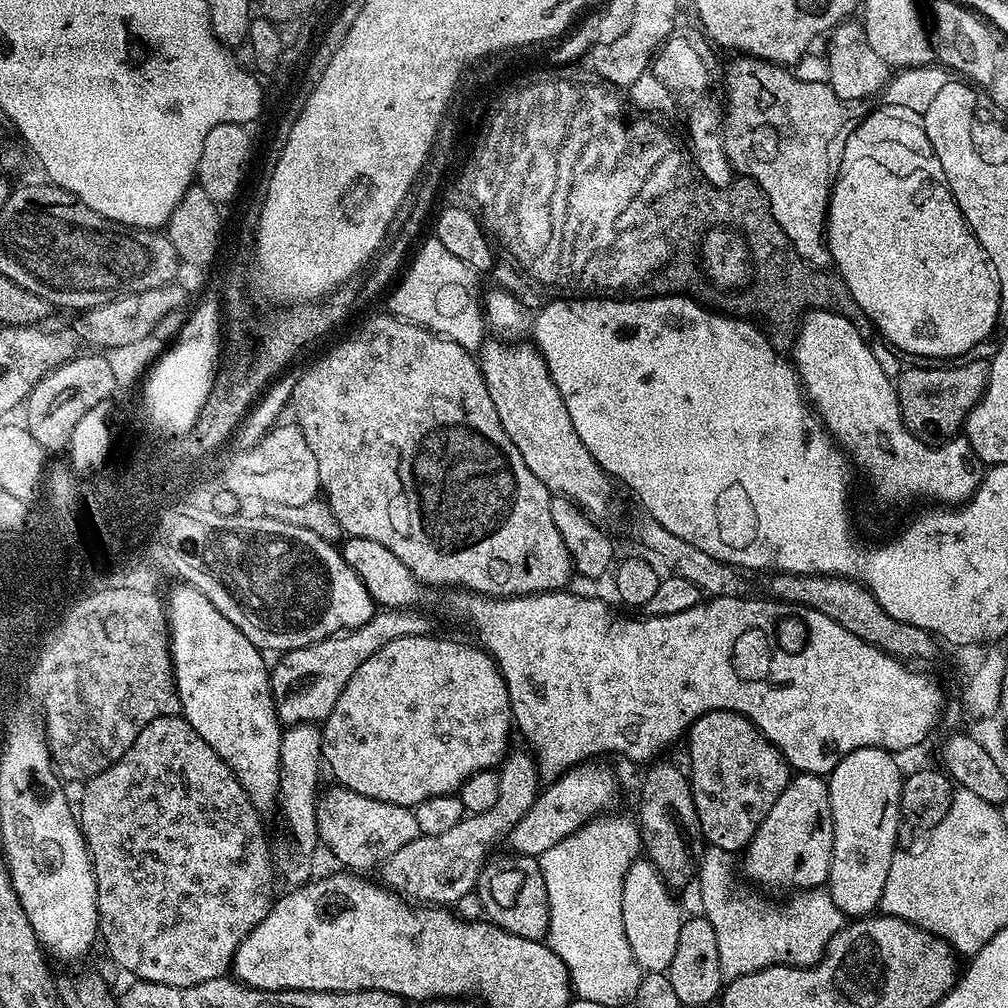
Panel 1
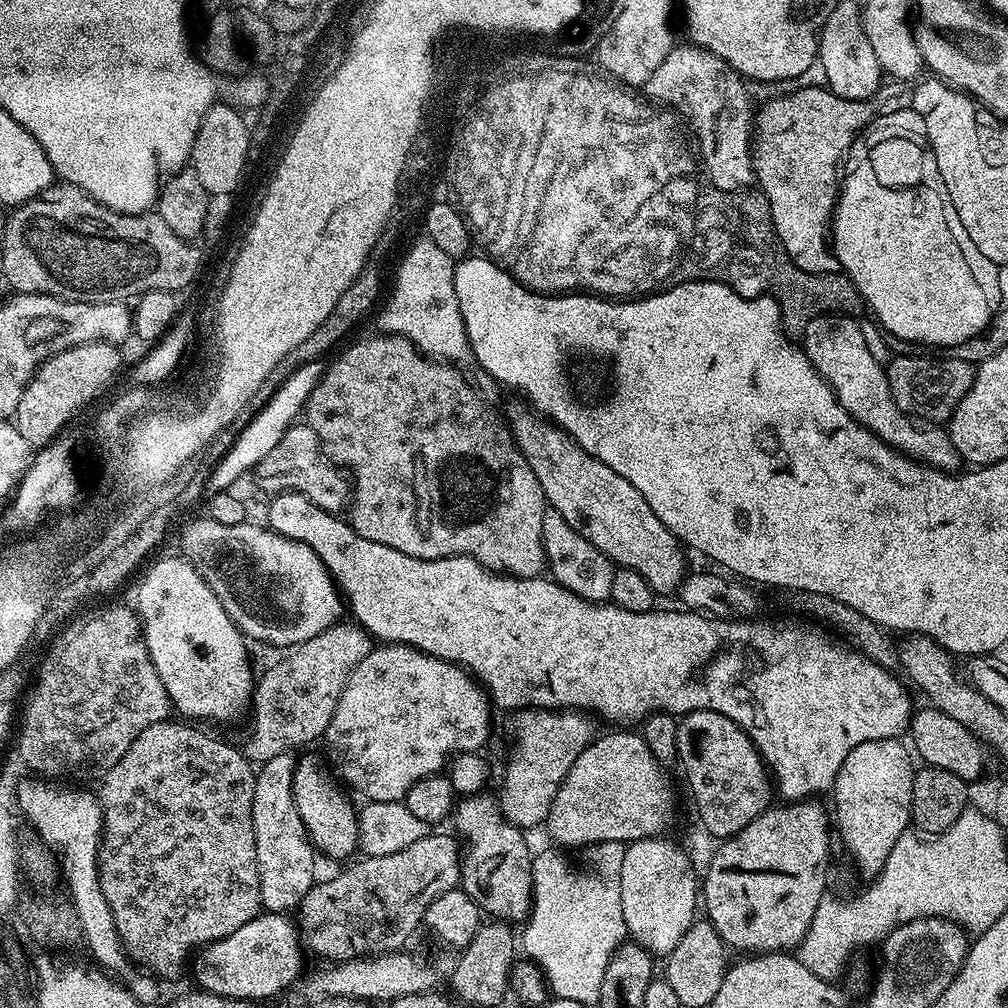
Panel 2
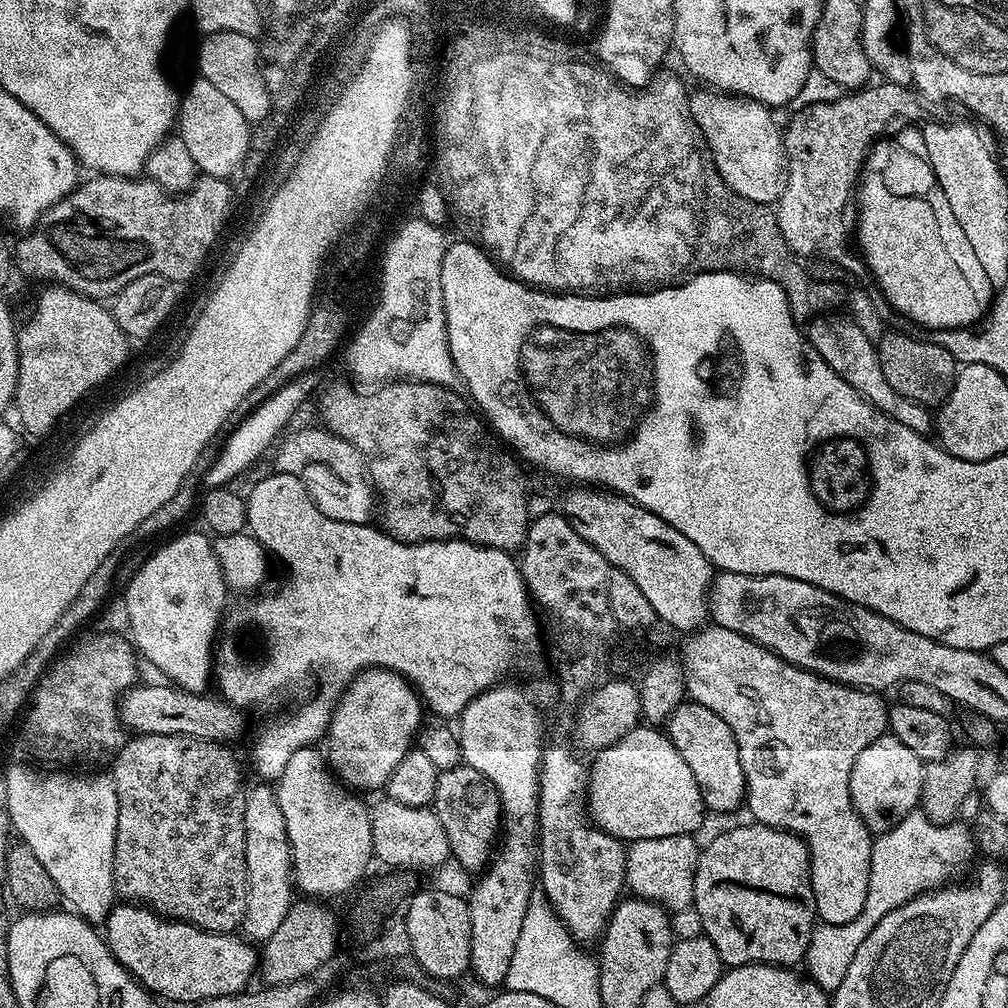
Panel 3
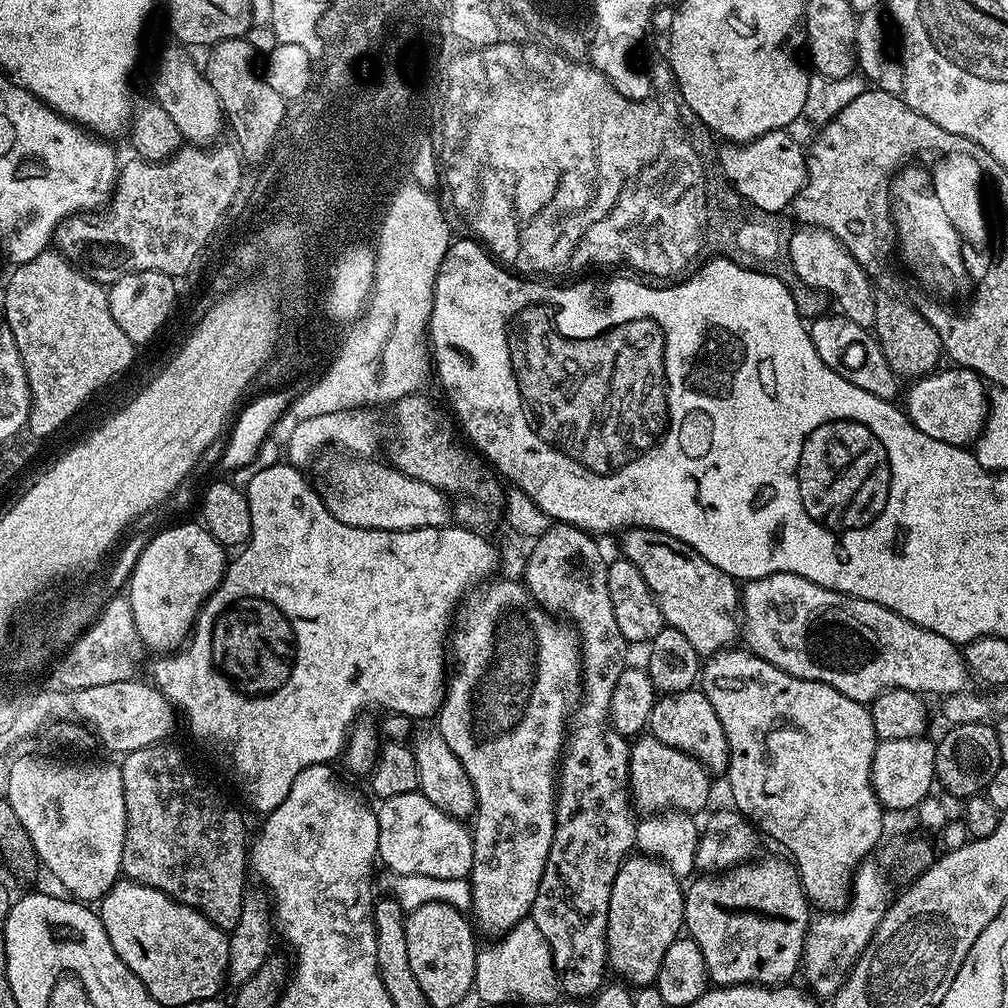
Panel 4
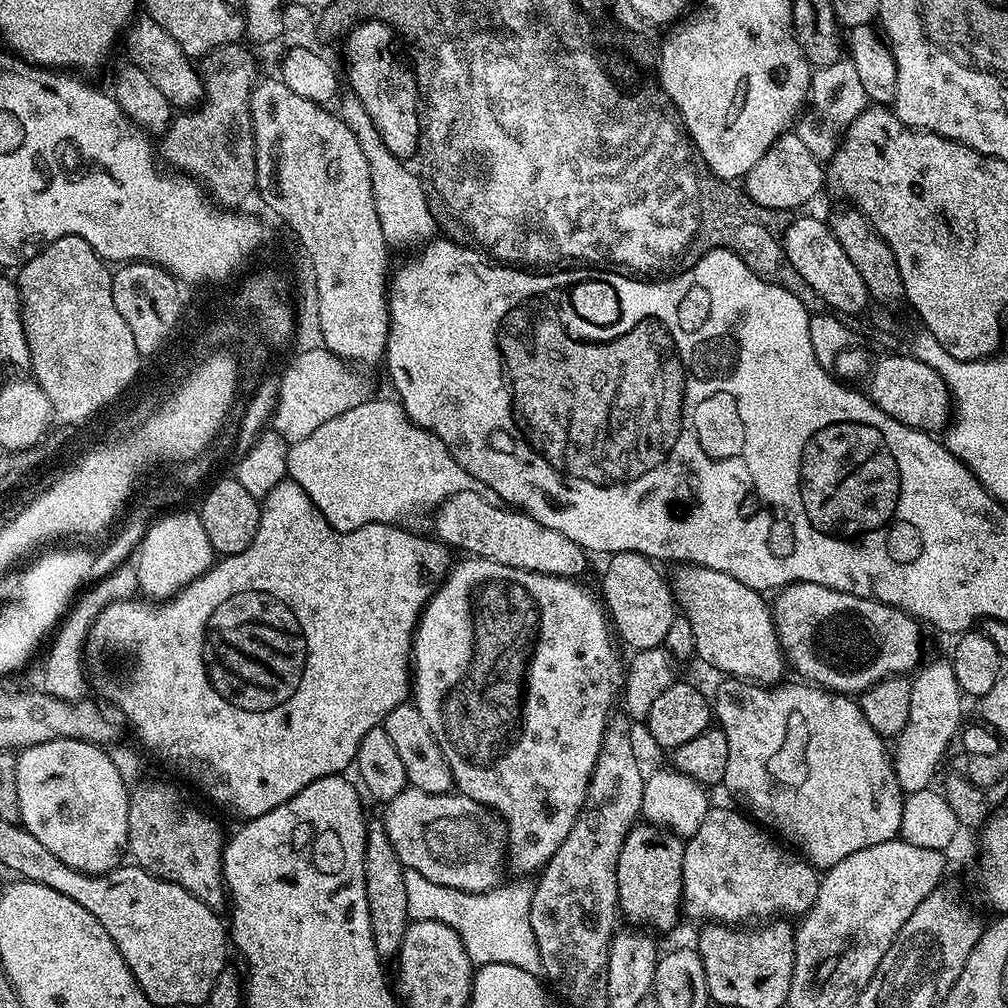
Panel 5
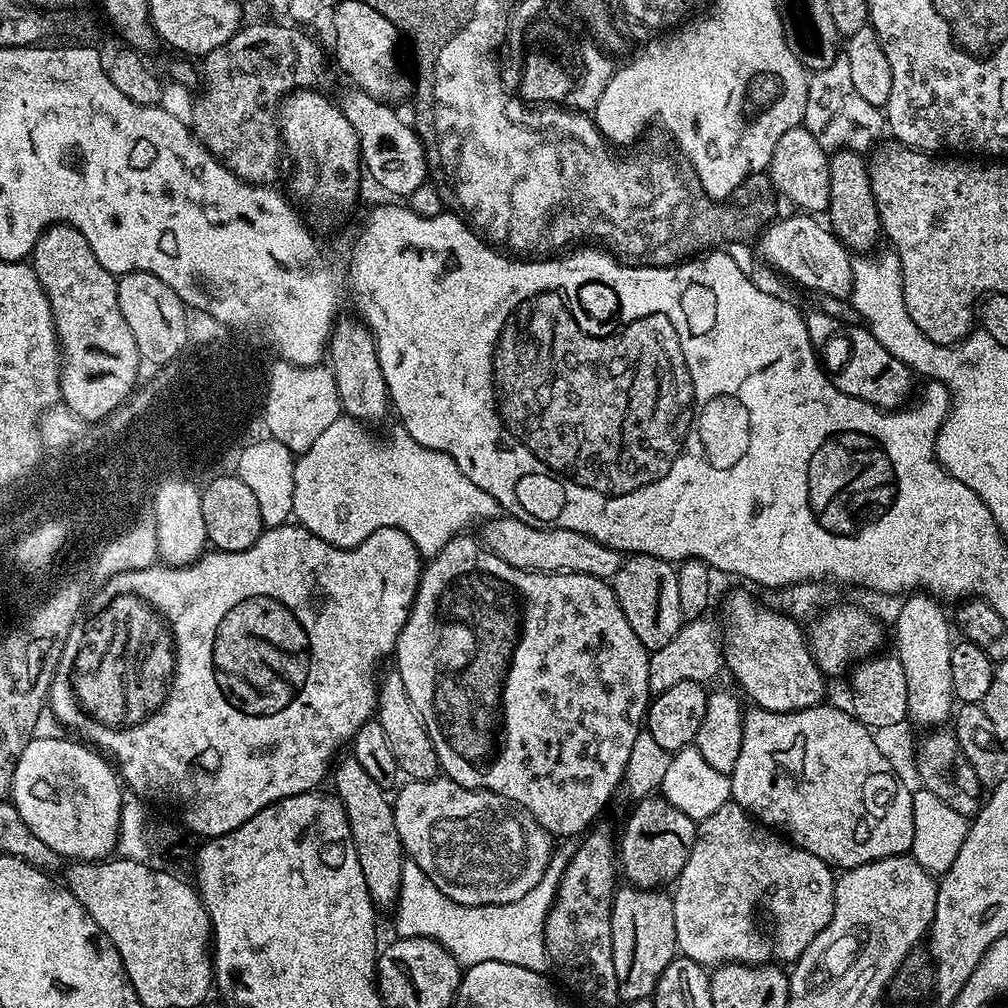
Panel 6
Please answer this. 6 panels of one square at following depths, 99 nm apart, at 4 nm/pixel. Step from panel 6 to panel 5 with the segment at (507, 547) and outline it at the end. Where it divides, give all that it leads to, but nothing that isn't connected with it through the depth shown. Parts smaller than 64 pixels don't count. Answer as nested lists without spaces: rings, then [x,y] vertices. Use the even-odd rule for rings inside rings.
[[[459,492],[439,505],[435,512],[435,535],[449,549],[461,548],[464,551],[461,553],[469,557],[502,562],[502,566],[514,566],[518,570],[541,572],[547,576],[578,578],[588,568],[589,553],[578,546],[578,542],[570,542],[566,534],[558,534],[558,530],[550,530],[550,526],[534,522],[534,518],[525,512],[501,506],[487,495]]]

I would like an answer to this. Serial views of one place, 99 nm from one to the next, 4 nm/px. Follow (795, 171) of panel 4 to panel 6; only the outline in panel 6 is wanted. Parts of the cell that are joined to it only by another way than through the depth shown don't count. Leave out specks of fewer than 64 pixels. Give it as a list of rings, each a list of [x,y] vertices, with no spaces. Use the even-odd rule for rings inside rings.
[[[803,126],[786,130],[782,138],[778,138],[778,146],[774,146],[772,162],[766,171],[772,178],[772,186],[781,197],[784,196],[792,204],[797,204],[797,209],[808,214],[824,214],[828,211],[830,202],[830,170],[828,169],[829,153],[814,140],[814,134],[807,131]]]

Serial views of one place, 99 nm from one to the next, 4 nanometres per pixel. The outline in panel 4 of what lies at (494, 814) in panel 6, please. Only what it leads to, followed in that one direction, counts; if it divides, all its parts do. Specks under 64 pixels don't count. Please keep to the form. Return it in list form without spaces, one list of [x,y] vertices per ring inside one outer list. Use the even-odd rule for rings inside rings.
[[[420,791],[398,794],[389,800],[380,800],[376,808],[378,818],[379,863],[388,867],[389,873],[422,874],[430,878],[465,879],[474,862],[474,846],[469,825],[446,815],[430,798]]]

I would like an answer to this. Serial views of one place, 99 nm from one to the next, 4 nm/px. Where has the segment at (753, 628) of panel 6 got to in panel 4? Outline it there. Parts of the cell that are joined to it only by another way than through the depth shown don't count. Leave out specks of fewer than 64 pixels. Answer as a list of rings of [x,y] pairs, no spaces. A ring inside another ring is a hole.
[[[629,528],[620,538],[620,548],[624,551],[621,552],[623,559],[634,562],[634,566],[638,566],[638,571],[642,573],[642,578],[646,578],[646,586],[650,586],[650,590],[656,595],[658,610],[662,610],[665,625],[684,634],[699,657],[710,657],[737,643],[742,632],[741,589],[737,581],[722,570],[718,570],[718,566],[706,562],[706,558],[702,558],[698,550],[686,546],[686,542],[678,542],[678,538],[670,538],[670,534],[662,534],[653,528]]]

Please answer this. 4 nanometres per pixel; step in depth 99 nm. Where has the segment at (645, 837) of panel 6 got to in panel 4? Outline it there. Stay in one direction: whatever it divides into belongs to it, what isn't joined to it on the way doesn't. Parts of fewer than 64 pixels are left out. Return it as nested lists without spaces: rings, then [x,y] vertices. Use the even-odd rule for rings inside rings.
[[[632,854],[622,862],[614,878],[614,886],[610,886],[610,910],[606,922],[608,967],[613,973],[616,971],[620,975],[617,977],[621,981],[632,986],[655,985],[658,970],[662,970],[662,958],[666,958],[666,950],[670,950],[672,943],[682,936],[684,893],[681,877],[674,875],[670,866],[663,864],[661,860],[643,854]]]

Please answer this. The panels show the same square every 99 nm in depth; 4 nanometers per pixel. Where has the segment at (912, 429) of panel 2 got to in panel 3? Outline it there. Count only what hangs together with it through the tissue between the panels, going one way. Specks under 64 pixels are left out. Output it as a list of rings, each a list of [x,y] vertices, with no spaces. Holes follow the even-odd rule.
[[[821,314],[807,325],[806,335],[808,341],[822,354],[822,358],[830,366],[830,370],[837,372],[842,379],[850,382],[858,394],[862,394],[864,400],[868,400],[878,410],[882,410],[890,418],[902,422],[902,426],[910,426],[916,432],[931,433],[934,428],[934,416],[923,404],[914,402],[914,398],[905,398],[898,394],[890,382],[886,382],[882,374],[882,366],[878,366],[878,354],[876,345],[847,315]]]

